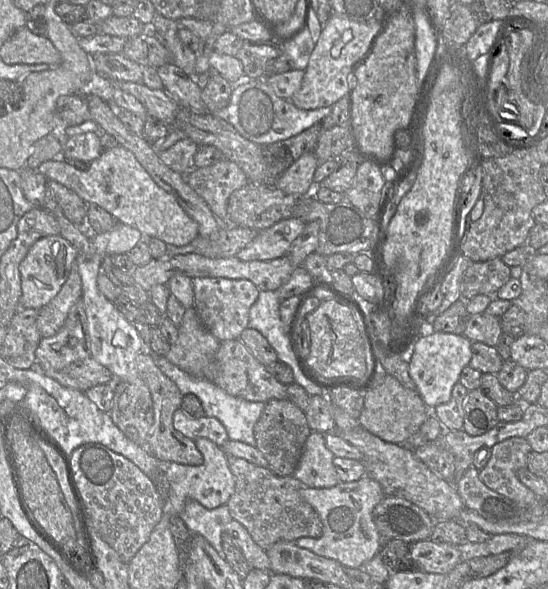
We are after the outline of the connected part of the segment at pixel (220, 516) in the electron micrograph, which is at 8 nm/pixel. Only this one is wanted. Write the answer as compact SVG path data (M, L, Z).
M189 500L179 516L192 535L204 537L224 559L221 535L224 526L232 520L226 505L209 510L197 501Z

